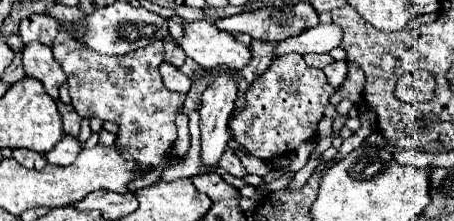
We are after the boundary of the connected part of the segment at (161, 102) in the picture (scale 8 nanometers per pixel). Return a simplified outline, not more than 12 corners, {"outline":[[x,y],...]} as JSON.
{"outline":[[59,32],[53,56],[81,118],[119,126],[117,152],[157,168],[185,94],[159,74],[163,42],[91,54]]}

